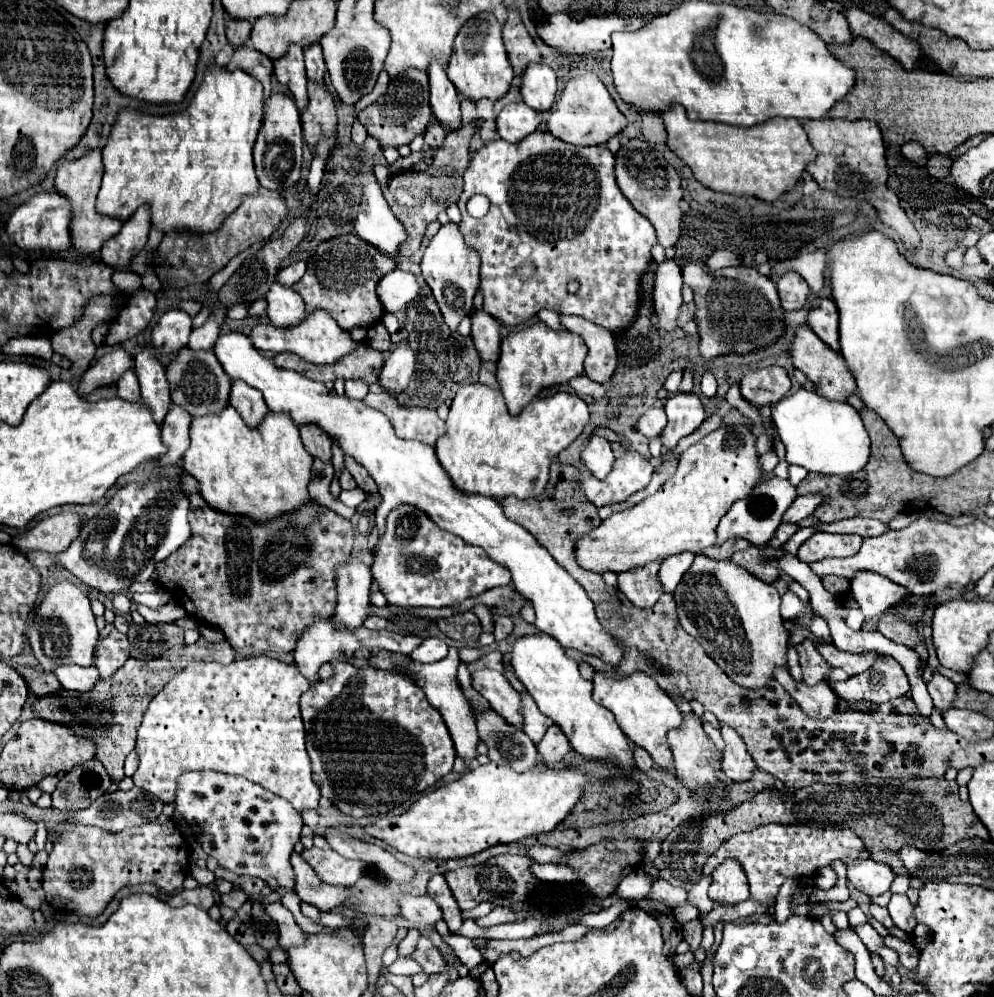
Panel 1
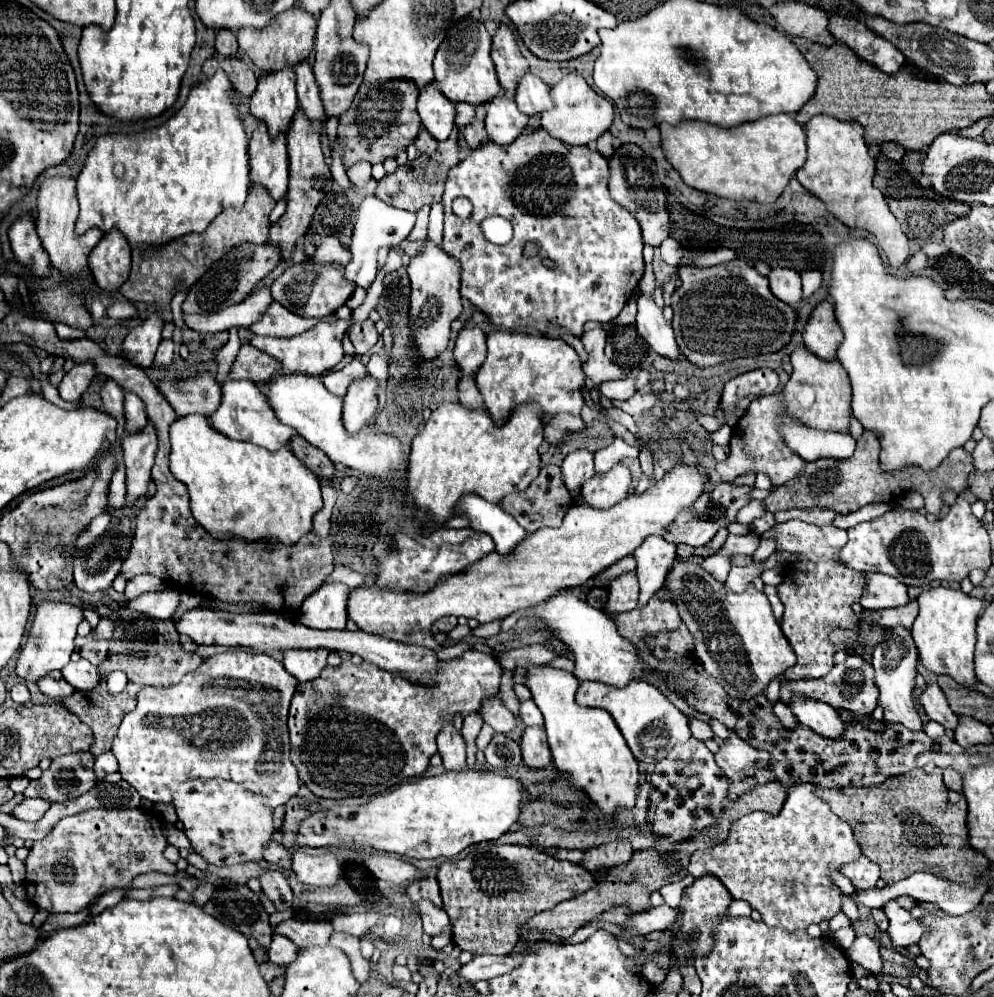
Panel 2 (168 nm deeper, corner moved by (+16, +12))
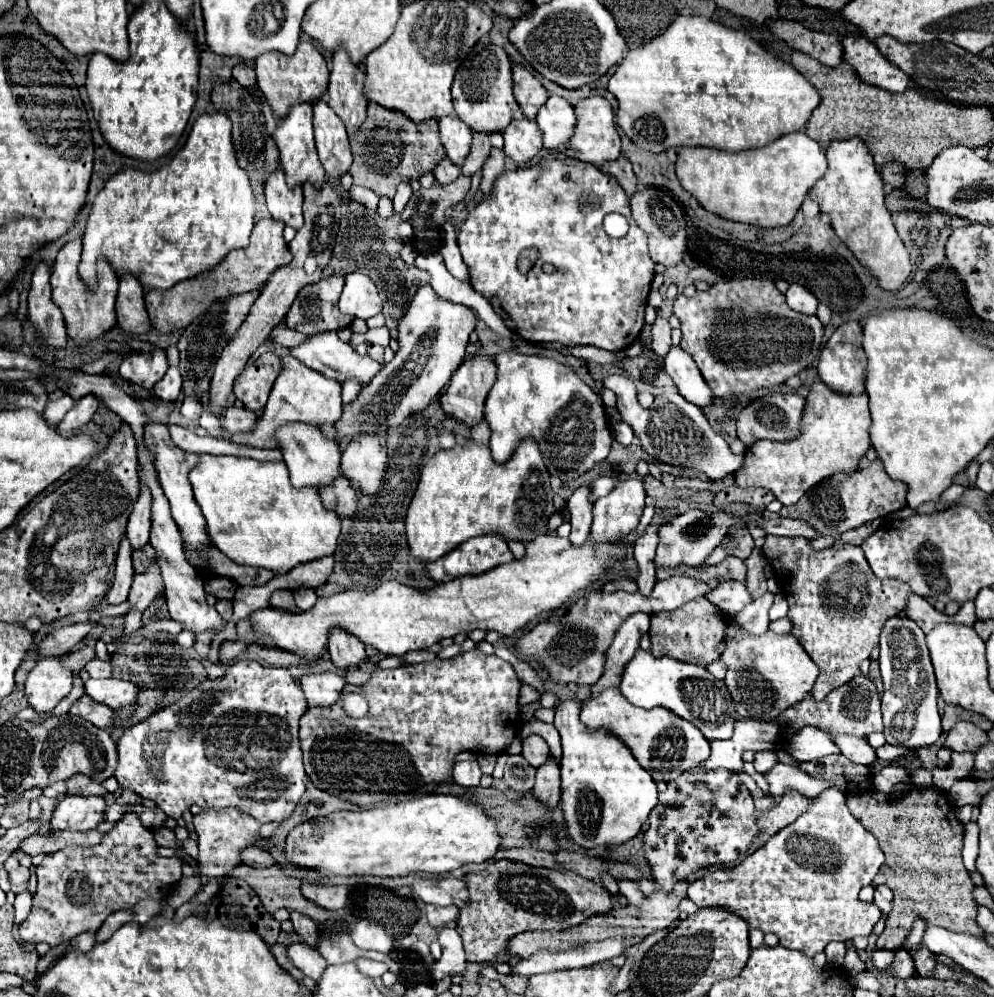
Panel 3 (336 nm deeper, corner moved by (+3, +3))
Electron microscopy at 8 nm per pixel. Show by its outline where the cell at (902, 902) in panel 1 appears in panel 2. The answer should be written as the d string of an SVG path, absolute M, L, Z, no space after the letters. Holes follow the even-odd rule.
M890 900L882 906L886 918L890 920L888 934L896 946L910 946L920 940L924 934L924 924L916 918L912 918L902 906L898 906L896 900Z

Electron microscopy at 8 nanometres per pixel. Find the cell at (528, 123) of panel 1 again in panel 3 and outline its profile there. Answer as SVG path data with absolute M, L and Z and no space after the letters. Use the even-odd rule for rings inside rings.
M513 119L509 127L503 131L503 139L505 155L511 157L519 167L525 167L543 149L541 129L535 121L529 119Z

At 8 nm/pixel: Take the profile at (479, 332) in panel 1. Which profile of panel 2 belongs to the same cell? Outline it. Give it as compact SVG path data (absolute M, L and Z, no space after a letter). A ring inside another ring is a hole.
M464 320L454 346L454 360L458 362L462 376L474 376L486 360L486 334L470 322L472 320Z

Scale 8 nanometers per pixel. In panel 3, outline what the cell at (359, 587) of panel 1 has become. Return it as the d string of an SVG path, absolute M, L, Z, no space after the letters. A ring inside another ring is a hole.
M333 629L329 635L329 655L333 665L341 671L359 667L359 663L367 659L365 645L341 629Z

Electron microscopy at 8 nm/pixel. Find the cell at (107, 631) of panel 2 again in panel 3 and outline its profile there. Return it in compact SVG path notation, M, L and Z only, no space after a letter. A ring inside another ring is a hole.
M85 647L81 651L75 651L75 653L67 655L67 659L63 659L63 663L73 675L79 675L81 669L85 667L85 663L94 658L96 658L94 647Z

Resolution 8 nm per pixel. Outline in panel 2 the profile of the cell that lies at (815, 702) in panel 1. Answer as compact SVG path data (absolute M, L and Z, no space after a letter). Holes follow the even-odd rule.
M792 698L788 708L794 712L798 722L826 738L840 738L844 732L838 712L824 702L814 702L814 698Z

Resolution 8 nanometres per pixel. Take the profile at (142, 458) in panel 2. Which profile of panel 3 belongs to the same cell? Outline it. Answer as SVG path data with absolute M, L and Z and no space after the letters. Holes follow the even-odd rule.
M141 483L141 495L127 523L127 539L131 541L131 551L139 551L149 543L151 529L151 495Z

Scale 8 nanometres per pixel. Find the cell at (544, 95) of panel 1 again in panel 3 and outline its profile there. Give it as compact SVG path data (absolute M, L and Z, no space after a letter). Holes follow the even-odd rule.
M551 95L545 107L537 113L537 125L543 131L543 145L545 149L565 149L569 139L573 137L575 127L575 113L573 107L559 95Z

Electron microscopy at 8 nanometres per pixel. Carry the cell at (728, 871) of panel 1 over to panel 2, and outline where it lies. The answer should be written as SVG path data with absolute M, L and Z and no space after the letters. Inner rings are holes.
M706 874L704 878L694 880L694 884L684 890L684 896L680 902L680 908L684 912L682 912L682 918L676 922L676 926L672 928L676 932L676 938L672 940L672 958L676 964L682 964L686 960L692 962L696 956L708 954L708 950L712 950L712 928L716 920L726 916L726 908L730 900L732 896L728 894L726 886L718 878L712 878L712 874Z

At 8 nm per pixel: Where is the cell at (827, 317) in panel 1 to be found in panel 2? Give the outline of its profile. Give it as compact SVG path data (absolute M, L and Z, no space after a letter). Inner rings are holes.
M824 300L812 310L802 336L810 352L816 352L826 360L836 358L836 348L842 342L842 334L834 318L834 306L830 302Z

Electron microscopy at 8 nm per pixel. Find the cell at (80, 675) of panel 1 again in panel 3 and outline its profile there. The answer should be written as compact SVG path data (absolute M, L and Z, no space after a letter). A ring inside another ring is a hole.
M113 677L111 679L89 679L85 683L85 691L91 699L95 699L97 703L103 703L115 711L133 705L139 697L137 685L133 685L131 681L113 679Z

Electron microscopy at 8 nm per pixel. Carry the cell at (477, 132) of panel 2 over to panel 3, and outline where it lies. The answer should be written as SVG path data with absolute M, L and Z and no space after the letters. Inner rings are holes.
M491 149L491 155L483 165L483 179L479 187L483 195L489 195L489 191L493 191L493 183L501 171L505 171L505 153L501 149Z

